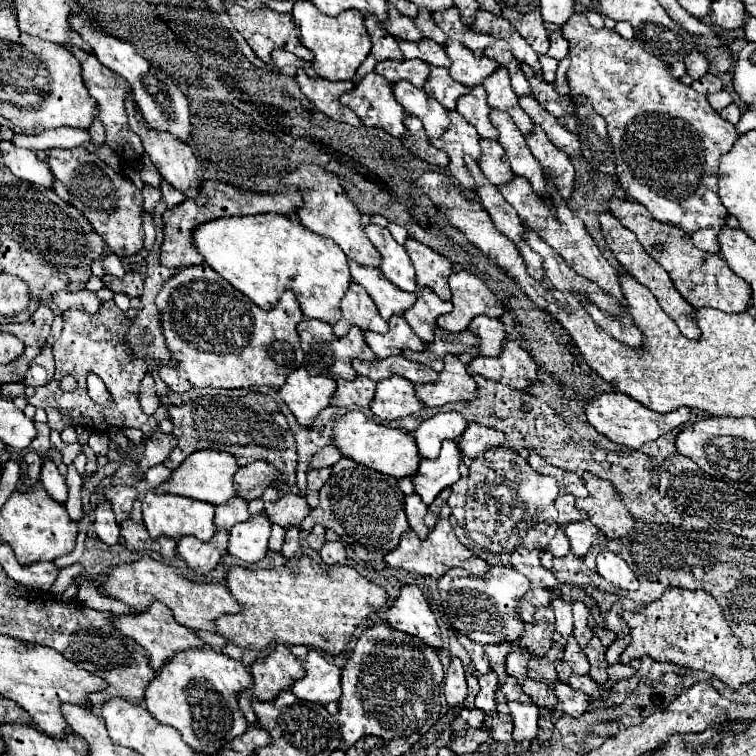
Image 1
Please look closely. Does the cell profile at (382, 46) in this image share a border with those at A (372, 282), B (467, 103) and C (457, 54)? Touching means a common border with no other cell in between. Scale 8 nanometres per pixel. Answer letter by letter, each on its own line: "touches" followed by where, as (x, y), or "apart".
A: apart
B: apart
C: apart

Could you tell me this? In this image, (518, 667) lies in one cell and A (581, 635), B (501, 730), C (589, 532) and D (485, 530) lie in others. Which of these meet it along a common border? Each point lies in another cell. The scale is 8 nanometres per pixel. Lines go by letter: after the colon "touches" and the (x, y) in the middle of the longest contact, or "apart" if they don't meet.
A: apart
B: apart
C: apart
D: apart

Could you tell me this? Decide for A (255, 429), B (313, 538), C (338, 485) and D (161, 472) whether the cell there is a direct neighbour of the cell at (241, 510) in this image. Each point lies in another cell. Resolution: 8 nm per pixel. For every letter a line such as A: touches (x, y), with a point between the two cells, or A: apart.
A: apart
B: apart
C: apart
D: touches (214, 517)

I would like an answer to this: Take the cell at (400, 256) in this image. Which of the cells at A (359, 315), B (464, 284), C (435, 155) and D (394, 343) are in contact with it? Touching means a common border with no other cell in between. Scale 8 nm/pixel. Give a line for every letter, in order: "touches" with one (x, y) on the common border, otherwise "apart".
A: apart
B: apart
C: apart
D: apart

